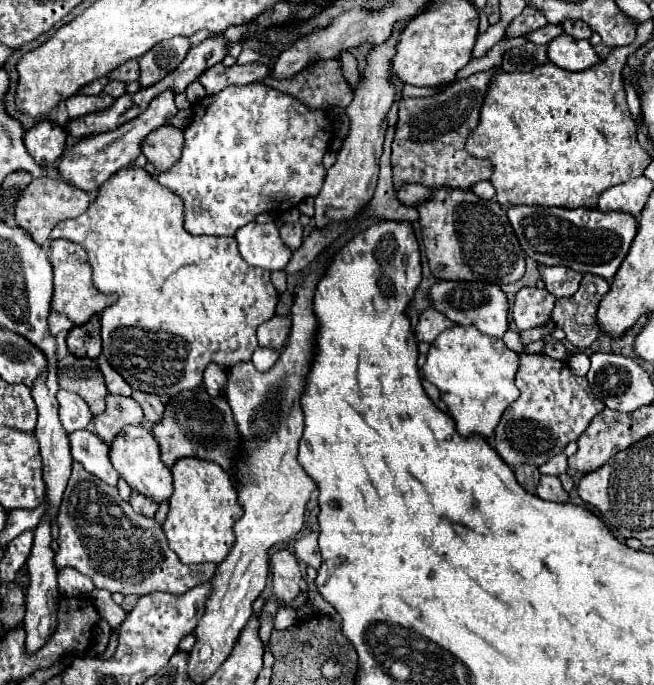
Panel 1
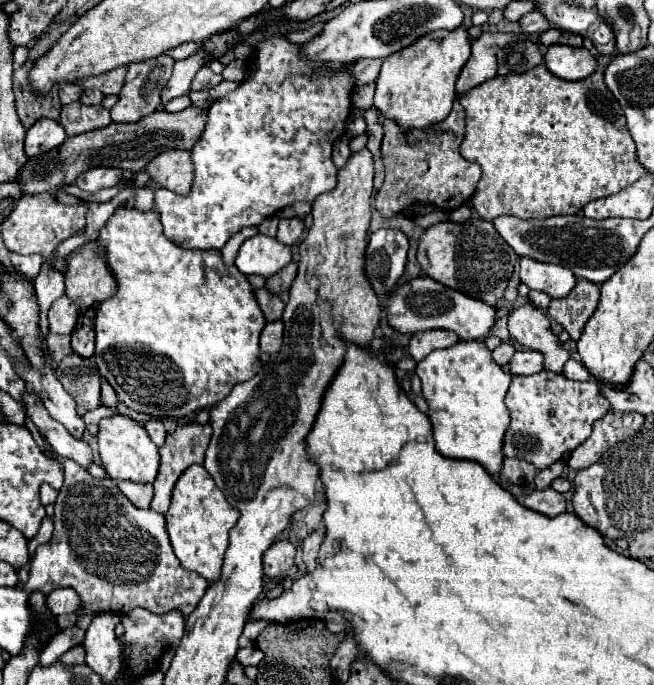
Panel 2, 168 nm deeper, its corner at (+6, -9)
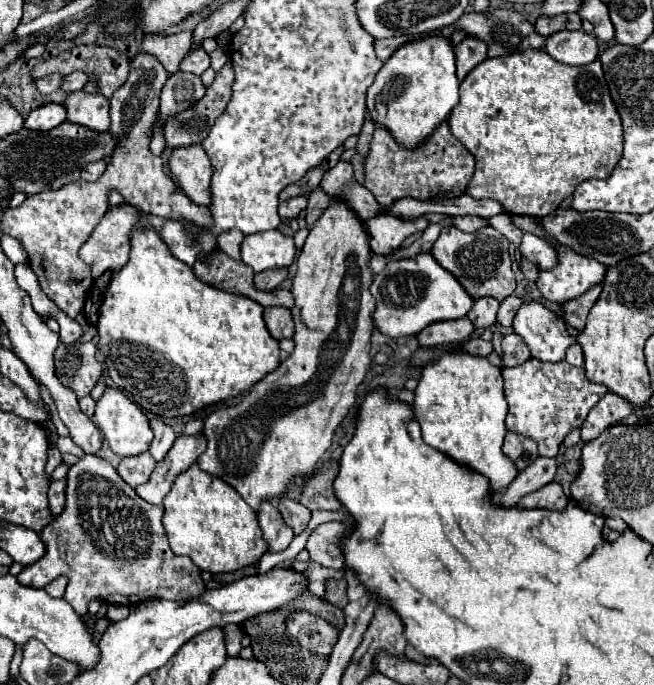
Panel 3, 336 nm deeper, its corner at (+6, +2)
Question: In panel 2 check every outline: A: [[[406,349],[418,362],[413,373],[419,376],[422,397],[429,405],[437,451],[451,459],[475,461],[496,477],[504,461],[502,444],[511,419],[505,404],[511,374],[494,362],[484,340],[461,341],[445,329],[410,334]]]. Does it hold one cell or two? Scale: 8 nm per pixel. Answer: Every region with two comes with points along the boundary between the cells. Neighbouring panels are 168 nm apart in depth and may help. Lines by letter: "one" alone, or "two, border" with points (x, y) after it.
A: two, border (459, 339), (451, 346), (437, 348), (417, 361)

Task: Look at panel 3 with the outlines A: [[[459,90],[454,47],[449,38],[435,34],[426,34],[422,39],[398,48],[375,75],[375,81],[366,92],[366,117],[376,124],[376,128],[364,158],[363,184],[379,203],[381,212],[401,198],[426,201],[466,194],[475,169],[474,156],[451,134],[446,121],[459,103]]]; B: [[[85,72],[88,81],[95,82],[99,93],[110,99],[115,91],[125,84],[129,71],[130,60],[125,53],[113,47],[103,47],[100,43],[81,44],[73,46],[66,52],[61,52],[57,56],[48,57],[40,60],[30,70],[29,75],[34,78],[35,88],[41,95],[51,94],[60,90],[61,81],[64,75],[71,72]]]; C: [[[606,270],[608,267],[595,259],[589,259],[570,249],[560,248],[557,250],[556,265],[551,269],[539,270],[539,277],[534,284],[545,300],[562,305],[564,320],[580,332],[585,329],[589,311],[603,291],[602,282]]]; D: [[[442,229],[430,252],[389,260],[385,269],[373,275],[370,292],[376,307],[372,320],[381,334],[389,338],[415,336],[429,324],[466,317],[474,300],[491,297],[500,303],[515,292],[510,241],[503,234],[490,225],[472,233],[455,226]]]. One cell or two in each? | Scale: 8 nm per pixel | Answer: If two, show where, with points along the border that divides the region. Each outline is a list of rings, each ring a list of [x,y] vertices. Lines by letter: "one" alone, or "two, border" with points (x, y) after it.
A: two, border (446, 121), (443, 121), (424, 141), (412, 149), (401, 147), (382, 126), (376, 127)
B: two, border (63, 75), (53, 72), (34, 79)
C: two, border (601, 285), (593, 285), (562, 305)
D: two, border (430, 251), (433, 258), (474, 299)

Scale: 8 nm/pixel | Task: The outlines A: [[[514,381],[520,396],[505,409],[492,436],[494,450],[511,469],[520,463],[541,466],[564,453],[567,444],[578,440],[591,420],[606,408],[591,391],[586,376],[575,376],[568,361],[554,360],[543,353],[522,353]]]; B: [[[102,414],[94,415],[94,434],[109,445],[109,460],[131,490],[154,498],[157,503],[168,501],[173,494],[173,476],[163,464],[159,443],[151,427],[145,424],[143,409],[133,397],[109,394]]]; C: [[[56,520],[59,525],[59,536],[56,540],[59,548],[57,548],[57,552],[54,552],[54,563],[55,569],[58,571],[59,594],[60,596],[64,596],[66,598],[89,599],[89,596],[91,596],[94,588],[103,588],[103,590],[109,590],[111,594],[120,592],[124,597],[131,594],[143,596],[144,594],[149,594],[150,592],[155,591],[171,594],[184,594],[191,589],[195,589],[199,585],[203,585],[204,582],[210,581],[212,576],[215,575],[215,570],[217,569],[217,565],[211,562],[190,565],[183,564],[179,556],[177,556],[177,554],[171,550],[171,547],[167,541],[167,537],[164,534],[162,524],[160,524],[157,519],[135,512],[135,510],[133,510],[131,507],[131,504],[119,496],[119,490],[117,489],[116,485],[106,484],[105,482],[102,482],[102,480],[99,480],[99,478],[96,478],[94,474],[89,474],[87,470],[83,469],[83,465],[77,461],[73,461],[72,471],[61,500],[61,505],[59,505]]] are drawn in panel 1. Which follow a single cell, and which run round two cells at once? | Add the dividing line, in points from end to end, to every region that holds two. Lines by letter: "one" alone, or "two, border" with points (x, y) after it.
A: one
B: two, border (144, 423), (125, 425), (108, 444)
C: two, border (58, 571), (65, 566), (74, 567), (86, 575), (92, 581), (94, 587)

